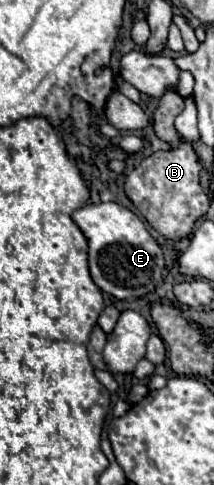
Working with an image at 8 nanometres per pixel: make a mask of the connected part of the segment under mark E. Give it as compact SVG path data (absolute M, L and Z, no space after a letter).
M119 203L85 205L73 213L73 221L89 241L89 271L93 283L117 297L143 297L153 293L165 271L165 257L159 243L149 235L143 221Z

